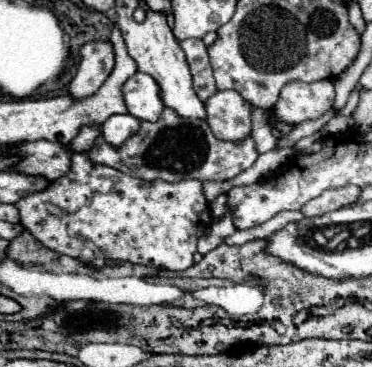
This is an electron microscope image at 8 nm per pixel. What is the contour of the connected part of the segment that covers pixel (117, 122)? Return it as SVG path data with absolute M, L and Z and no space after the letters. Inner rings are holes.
M114 115L114 117L108 117L104 123L102 123L102 135L104 139L118 147L122 145L130 135L134 135L140 127L140 121L136 117L130 117L130 115Z

